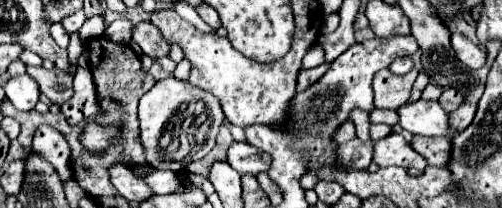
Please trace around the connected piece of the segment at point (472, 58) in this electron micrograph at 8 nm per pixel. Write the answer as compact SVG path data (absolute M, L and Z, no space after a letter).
M452 33L452 49L456 51L456 57L470 69L480 69L486 63L486 53L474 45L472 41L468 41L466 37L462 37L460 33Z

